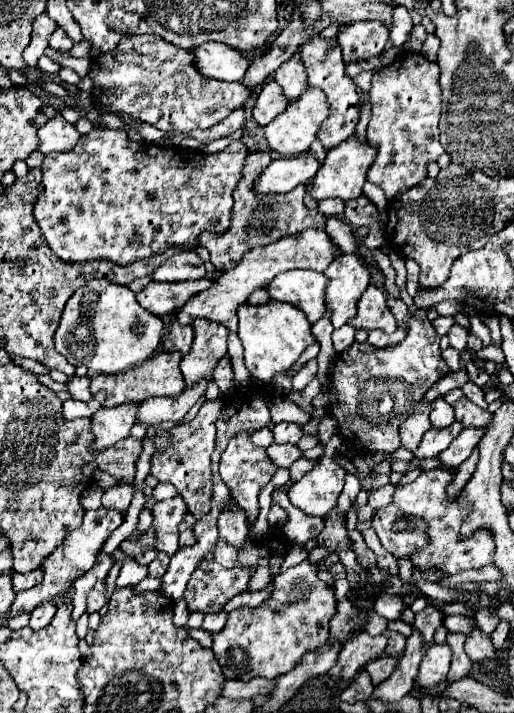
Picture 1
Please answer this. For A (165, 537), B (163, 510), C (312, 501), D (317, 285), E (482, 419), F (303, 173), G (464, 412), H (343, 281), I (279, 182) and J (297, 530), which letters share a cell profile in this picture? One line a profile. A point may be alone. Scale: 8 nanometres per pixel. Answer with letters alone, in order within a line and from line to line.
A B
C
D
E G
F I
H
J

